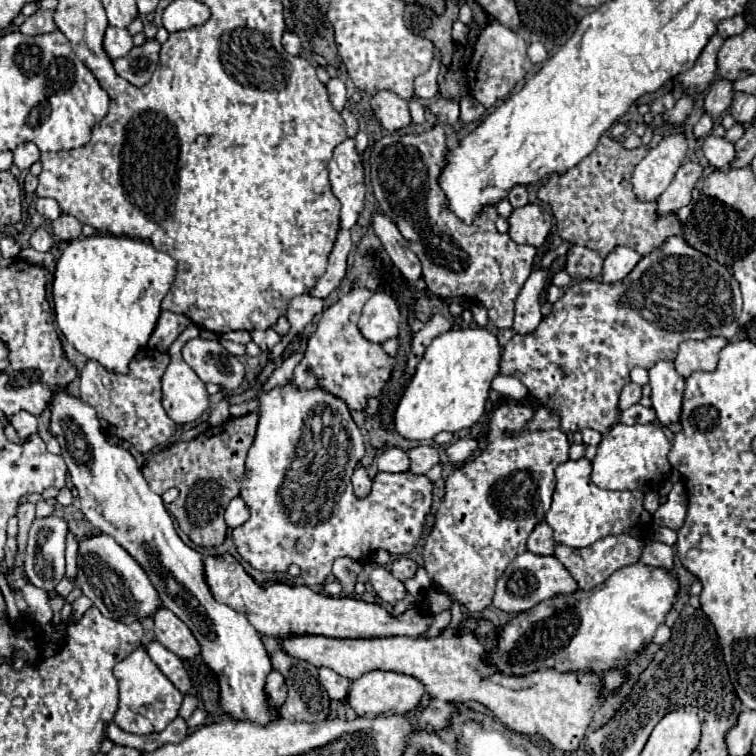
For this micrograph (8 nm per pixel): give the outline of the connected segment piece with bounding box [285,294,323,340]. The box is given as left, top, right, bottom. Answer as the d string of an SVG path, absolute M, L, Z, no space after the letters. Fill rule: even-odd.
M303 294L303 296L295 296L289 300L289 306L287 306L287 320L291 324L291 330L287 334L287 338L295 338L297 334L303 332L303 328L323 310L323 300L319 298L311 298L309 294Z

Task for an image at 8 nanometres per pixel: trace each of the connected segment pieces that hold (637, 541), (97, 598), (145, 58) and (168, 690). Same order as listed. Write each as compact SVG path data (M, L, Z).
M617 534L617 536L601 538L593 546L581 548L581 550L575 550L575 548L569 548L569 546L563 546L563 544L557 544L555 546L555 558L567 568L567 572L571 574L571 578L577 582L579 590L591 590L591 588L603 584L615 570L639 562L645 544L647 542L643 538L639 538L639 536Z
M99 534L83 540L79 544L77 566L81 592L99 608L103 616L111 620L123 620L123 624L131 624L135 620L143 620L145 616L153 616L155 610L161 608L159 594L153 588L145 570L111 536Z
M147 40L143 46L135 46L127 56L113 62L115 72L125 78L129 84L141 88L151 80L151 74L157 68L161 46L157 40Z
M139 646L133 654L121 660L113 674L119 682L119 710L113 722L131 734L151 734L161 732L169 722L173 722L179 714L183 694L165 678L165 674L157 668L157 664L149 658L147 650Z

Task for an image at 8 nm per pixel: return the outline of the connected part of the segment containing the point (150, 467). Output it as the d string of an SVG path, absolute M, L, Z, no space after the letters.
M249 412L239 418L207 428L189 442L175 442L167 450L161 450L149 458L143 466L143 476L149 484L167 484L179 488L179 498L167 506L169 514L179 520L179 528L197 546L215 548L225 542L227 524L223 512L227 504L239 496L241 478L245 472L245 456L253 444L257 430L257 412Z

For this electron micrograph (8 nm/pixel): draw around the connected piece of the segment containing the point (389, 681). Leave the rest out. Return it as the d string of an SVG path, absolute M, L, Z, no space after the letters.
M373 670L363 674L351 684L349 704L357 712L357 716L365 716L365 718L375 718L379 714L408 714L411 710L415 710L415 706L421 702L425 692L427 692L425 686L413 676Z

